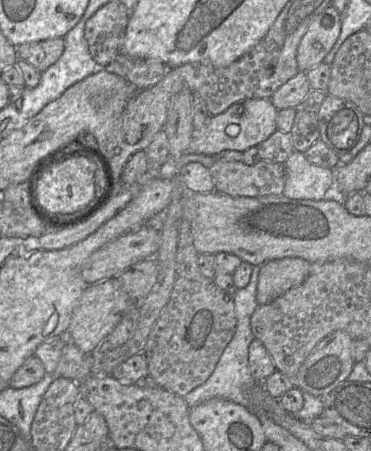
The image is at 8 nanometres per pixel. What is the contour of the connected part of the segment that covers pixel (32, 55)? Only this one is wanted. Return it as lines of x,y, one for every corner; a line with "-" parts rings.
64,38
29,42
17,48
18,59
24,60
43,72
54,64
64,51

